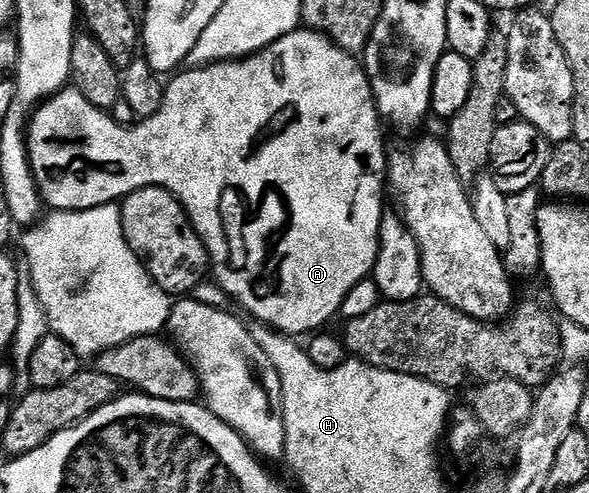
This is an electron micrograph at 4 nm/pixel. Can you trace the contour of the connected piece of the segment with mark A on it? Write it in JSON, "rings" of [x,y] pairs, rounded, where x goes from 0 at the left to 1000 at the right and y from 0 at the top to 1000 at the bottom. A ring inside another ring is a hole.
{"rings":[[[520,55],[499,59],[491,71],[470,79],[426,116],[372,124],[367,132],[340,132],[319,142],[319,148],[299,146],[282,166],[277,207],[268,225],[256,237],[231,243],[226,254],[200,254],[188,239],[187,227],[158,217],[158,209],[151,209],[151,201],[144,201],[144,193],[132,189],[126,176],[109,176],[71,207],[54,227],[42,264],[46,320],[53,327],[68,402],[78,414],[81,408],[85,422],[93,428],[156,424],[200,410],[234,383],[273,379],[292,391],[317,432],[317,446],[345,487],[345,503],[357,529],[357,552],[365,552],[363,576],[390,609],[394,602],[423,641],[433,643],[426,647],[457,667],[489,680],[533,677],[553,661],[548,657],[567,635],[574,637],[581,629],[586,598],[593,598],[601,578],[635,548],[643,515],[643,462],[650,458],[654,438],[650,391],[654,400],[660,302],[650,296],[652,256],[647,252],[643,219],[637,213],[637,187],[630,181],[623,142],[604,110],[587,108],[555,69]]]}

